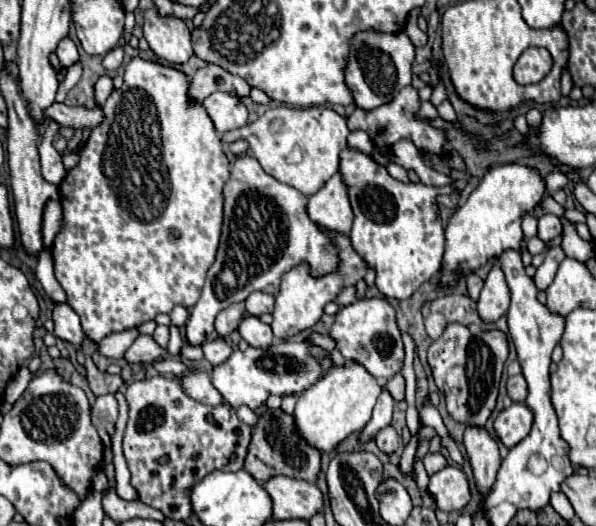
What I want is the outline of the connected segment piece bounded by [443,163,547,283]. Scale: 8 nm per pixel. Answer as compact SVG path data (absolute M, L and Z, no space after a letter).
M509 163L509 165L499 165L491 167L479 181L479 185L471 191L469 199L465 201L463 207L459 207L453 217L447 223L445 229L445 257L443 257L443 281L445 283L455 283L457 271L473 271L479 269L483 263L487 263L493 257L499 257L505 249L519 249L519 241L523 239L521 231L521 221L523 217L541 201L545 195L545 177L539 173L537 167L527 167L519 163Z

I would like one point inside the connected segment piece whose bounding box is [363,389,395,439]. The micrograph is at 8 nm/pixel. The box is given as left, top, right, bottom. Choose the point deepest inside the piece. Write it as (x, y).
(383, 410)

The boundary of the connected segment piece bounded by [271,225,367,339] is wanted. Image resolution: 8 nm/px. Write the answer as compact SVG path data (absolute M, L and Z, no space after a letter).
M317 225L319 231L323 231L331 245L337 249L337 257L339 257L339 263L337 263L337 271L329 273L329 275L321 275L321 277L315 277L311 273L311 267L309 263L299 263L295 265L293 269L289 269L287 273L283 273L281 277L281 285L279 285L279 291L275 295L275 309L273 309L273 335L277 339L285 339L285 337L291 337L291 335L297 335L299 331L305 331L305 329L311 329L319 317L323 315L323 307L325 303L329 301L335 301L335 297L347 287L347 285L355 285L359 279L365 277L367 273L367 263L365 259L353 249L351 245L351 239L349 235L345 233L337 233L337 231L329 231L321 225Z

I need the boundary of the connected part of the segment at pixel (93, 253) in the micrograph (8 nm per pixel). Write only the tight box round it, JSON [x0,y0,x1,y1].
[53,57,229,341]

